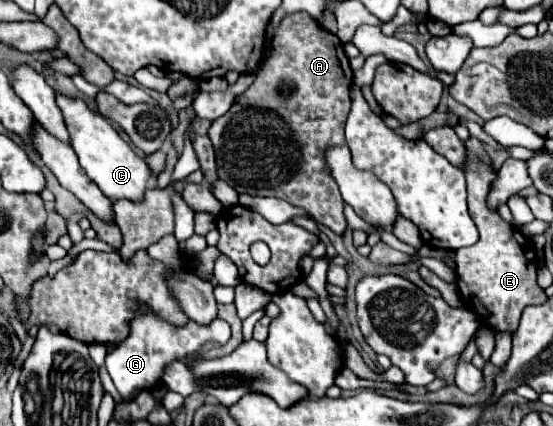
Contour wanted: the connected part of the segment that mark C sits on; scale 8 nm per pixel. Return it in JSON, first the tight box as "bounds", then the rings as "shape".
{"bounds":[56,92,152,200],"shape":[[[56,92],[56,104],[64,116],[64,124],[70,132],[70,146],[74,148],[80,166],[90,176],[90,180],[110,198],[110,200],[142,200],[146,182],[152,178],[146,162],[120,138],[114,126],[100,114],[92,112],[86,102],[78,96],[66,96]]]}

